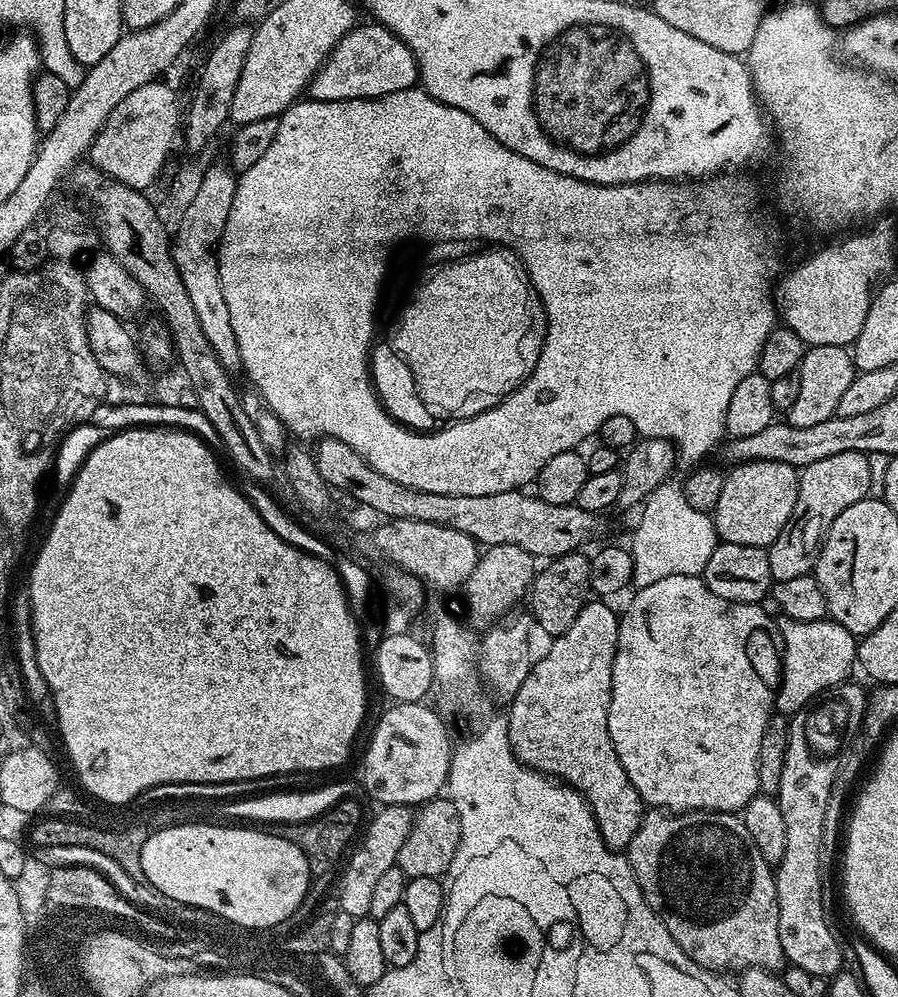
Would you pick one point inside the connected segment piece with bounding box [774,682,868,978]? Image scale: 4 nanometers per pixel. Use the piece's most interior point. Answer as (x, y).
(807, 940)

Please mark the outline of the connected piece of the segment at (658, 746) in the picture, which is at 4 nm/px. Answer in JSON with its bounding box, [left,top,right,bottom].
[608,574,782,814]

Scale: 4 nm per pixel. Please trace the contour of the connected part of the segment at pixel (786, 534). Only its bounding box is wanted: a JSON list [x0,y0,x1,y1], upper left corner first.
[766,452,872,581]

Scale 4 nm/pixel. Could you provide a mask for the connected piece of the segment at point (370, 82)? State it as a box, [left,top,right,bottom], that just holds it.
[306,23,417,102]

